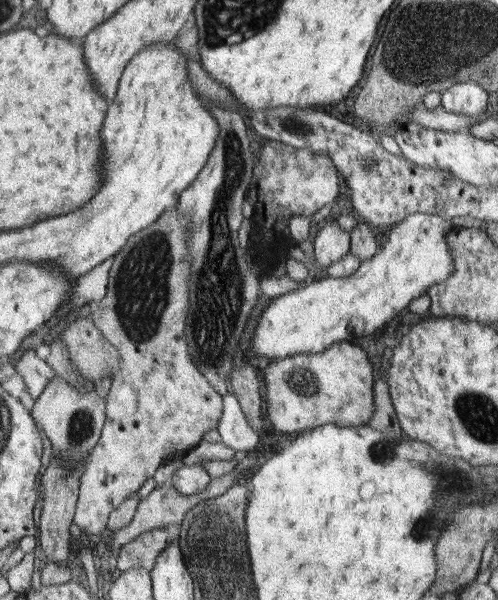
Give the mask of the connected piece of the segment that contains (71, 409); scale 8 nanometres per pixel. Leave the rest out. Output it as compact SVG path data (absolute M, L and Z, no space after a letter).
M55 375L44 388L42 395L36 399L30 416L34 424L48 436L52 443L52 458L60 460L65 469L75 469L86 464L89 456L100 440L101 432L106 423L106 400L100 398L91 385L88 392L78 392L66 379Z

